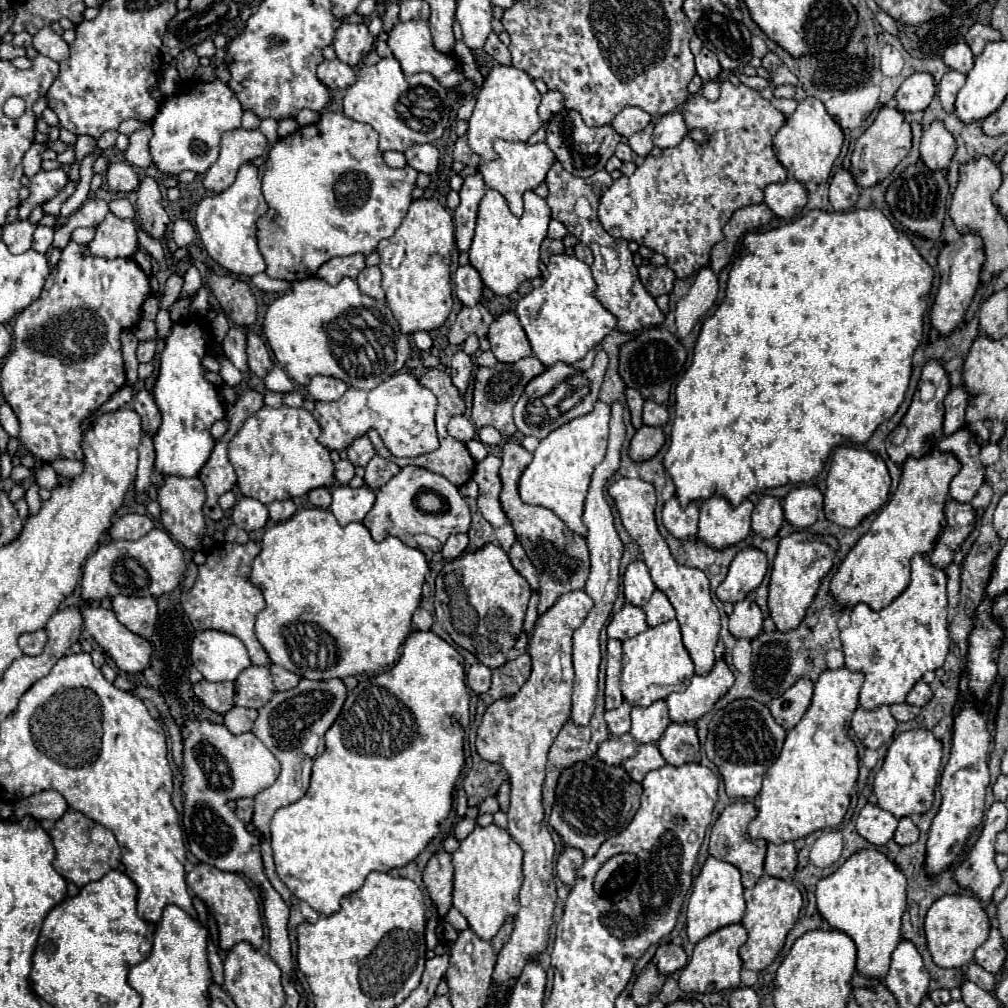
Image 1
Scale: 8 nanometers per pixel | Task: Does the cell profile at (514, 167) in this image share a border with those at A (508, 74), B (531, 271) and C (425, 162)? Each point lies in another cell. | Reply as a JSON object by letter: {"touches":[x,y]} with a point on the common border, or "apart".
{"A":{"touches":[495,150]},"B":{"touches":[507,201]},"C":"apart"}

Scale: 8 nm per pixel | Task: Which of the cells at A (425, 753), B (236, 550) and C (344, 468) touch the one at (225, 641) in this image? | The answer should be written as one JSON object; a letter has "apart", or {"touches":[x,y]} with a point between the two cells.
{"A":"apart","B":{"touches":[233,635]},"C":"apart"}

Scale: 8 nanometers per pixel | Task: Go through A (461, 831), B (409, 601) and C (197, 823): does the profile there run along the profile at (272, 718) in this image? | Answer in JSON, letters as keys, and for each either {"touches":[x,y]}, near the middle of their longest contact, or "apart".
{"A":"apart","B":{"touches":[321,679]},"C":{"touches":[273,755]}}

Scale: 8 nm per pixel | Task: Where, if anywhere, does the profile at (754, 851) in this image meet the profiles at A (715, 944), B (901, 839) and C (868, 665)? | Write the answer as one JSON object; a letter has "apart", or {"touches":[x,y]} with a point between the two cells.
{"A":"apart","B":"apart","C":"apart"}

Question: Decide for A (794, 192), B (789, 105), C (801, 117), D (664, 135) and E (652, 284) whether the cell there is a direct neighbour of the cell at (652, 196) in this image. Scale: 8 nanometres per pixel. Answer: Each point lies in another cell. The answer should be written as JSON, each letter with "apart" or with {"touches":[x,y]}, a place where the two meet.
{"A":{"touches":[772,183]},"B":{"touches":[777,108]},"C":{"touches":[775,152]},"D":{"touches":[683,136]},"E":{"touches":[673,272]}}

